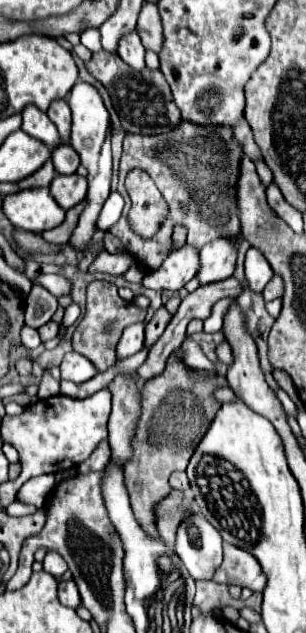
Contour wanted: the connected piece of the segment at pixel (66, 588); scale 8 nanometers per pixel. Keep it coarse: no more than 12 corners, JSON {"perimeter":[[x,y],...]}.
{"perimeter":[[73,580],[59,582],[59,602],[69,608],[81,604]]}

